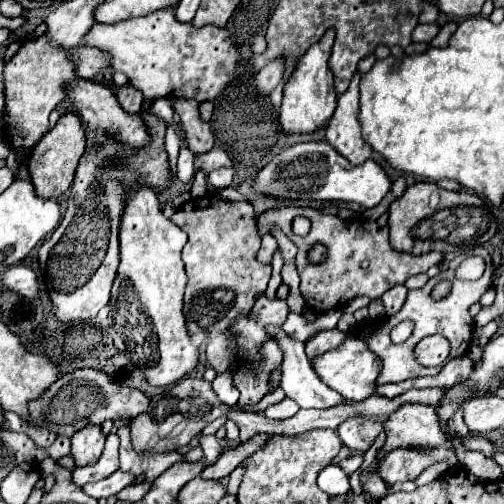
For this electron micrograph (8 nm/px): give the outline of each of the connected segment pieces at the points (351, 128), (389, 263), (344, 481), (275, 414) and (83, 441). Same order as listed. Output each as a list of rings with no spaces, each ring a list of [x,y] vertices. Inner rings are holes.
[[[356,73],[348,85],[348,89],[340,95],[338,107],[330,119],[326,129],[326,141],[352,165],[360,165],[370,159],[372,149],[364,145],[360,123],[358,123],[358,81],[360,73]]]
[[[282,207],[282,209],[266,211],[256,219],[256,227],[260,235],[270,233],[272,227],[280,227],[282,233],[298,247],[296,265],[302,279],[300,293],[306,305],[316,313],[340,309],[358,295],[378,299],[394,285],[404,283],[412,275],[426,273],[432,265],[438,265],[442,261],[442,253],[438,251],[430,251],[426,255],[408,255],[408,253],[396,251],[390,246],[388,225],[381,227],[376,221],[340,219],[328,213],[320,213],[316,209]],[[297,216],[308,217],[312,221],[312,229],[306,237],[298,237],[292,233],[292,220]],[[316,243],[322,243],[328,249],[326,259],[322,263],[312,263],[308,259],[308,251]]]
[[[328,465],[328,467],[322,469],[320,475],[318,475],[318,487],[320,487],[326,495],[330,495],[330,497],[348,493],[348,489],[350,489],[348,475],[346,475],[340,467]]]
[[[284,399],[284,401],[280,401],[280,403],[276,403],[276,405],[270,405],[266,411],[268,411],[268,417],[270,419],[288,419],[288,417],[292,417],[292,415],[296,415],[298,413],[298,405],[292,401],[292,399]]]
[[[84,427],[82,431],[76,431],[72,435],[72,451],[70,451],[76,467],[80,465],[86,467],[86,465],[96,463],[102,455],[104,441],[106,437],[102,435],[100,427]]]

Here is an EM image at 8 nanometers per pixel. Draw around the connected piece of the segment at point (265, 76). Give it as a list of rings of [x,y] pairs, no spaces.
[[[272,59],[272,63],[268,63],[254,79],[254,87],[268,95],[284,77],[284,59]]]

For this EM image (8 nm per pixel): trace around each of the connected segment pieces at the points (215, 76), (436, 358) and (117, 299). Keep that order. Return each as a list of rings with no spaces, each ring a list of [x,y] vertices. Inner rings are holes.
[[[170,9],[110,25],[94,23],[82,41],[88,47],[108,53],[110,67],[126,73],[130,83],[144,93],[144,99],[174,97],[194,99],[198,103],[214,101],[234,81],[234,73],[240,71],[238,51],[226,29],[214,25],[196,29],[192,23],[176,21]]]
[[[442,335],[425,337],[416,345],[416,357],[424,365],[440,365],[449,356],[449,341]]]
[[[140,187],[138,191],[132,191],[128,195],[124,215],[122,215],[122,227],[120,227],[120,267],[112,287],[112,299],[110,299],[112,321],[108,331],[114,339],[116,349],[124,353],[144,373],[150,385],[156,385],[156,387],[174,385],[198,365],[198,349],[190,341],[188,327],[182,313],[186,273],[184,273],[184,263],[180,259],[180,251],[184,245],[186,245],[186,233],[162,215],[160,201],[152,193],[152,189]],[[146,341],[148,345],[152,341],[152,349],[142,349]]]

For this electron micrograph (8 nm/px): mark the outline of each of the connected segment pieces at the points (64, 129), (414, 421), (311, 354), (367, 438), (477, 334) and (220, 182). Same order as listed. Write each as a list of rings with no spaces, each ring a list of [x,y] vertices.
[[[66,113],[58,119],[56,127],[50,129],[42,141],[34,147],[32,151],[32,161],[28,163],[28,169],[30,169],[30,175],[32,175],[32,183],[34,183],[34,189],[40,197],[60,197],[68,191],[72,179],[74,179],[74,171],[76,171],[76,165],[78,165],[78,159],[84,155],[84,149],[86,149],[86,133],[84,133],[84,127],[78,119],[76,113]]]
[[[400,405],[384,419],[386,443],[374,462],[363,473],[377,472],[379,461],[396,447],[440,447],[450,445],[450,437],[442,431],[436,409],[430,405]]]
[[[330,329],[330,331],[320,331],[314,339],[308,341],[306,345],[306,355],[308,359],[314,359],[330,349],[334,349],[338,343],[342,343],[342,337],[346,337],[344,333],[340,333],[338,329]]]
[[[360,415],[356,419],[344,421],[336,431],[346,447],[352,447],[352,451],[366,453],[372,447],[374,439],[382,433],[382,423],[376,423]]]
[[[491,321],[483,327],[476,327],[473,332],[474,337],[472,343],[484,346],[492,339],[497,330],[498,324],[495,321]]]
[[[218,169],[218,171],[212,171],[208,175],[208,183],[214,189],[224,189],[232,183],[232,177],[234,177],[234,169]]]

